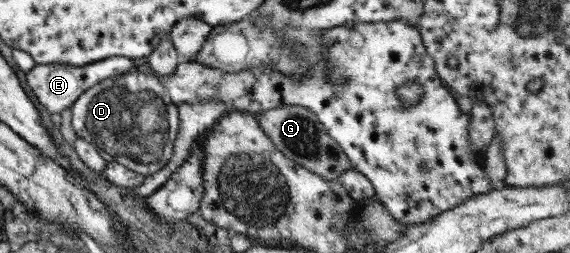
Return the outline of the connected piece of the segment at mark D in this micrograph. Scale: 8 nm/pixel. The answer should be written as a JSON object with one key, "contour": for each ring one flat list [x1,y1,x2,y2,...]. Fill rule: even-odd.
{"contour":[[132,72,102,79,71,104,70,125,76,137,91,142,99,155,143,176,158,172,172,154,178,130,178,107,153,74]]}

